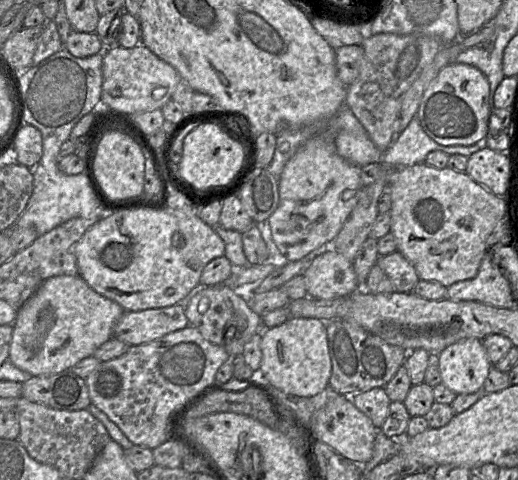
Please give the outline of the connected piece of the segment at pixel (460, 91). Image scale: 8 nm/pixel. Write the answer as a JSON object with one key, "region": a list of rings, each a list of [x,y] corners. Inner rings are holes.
{"region":[[[451,63],[443,67],[436,78],[424,91],[416,118],[424,132],[436,143],[443,146],[483,144],[487,138],[488,121],[493,109],[489,101],[489,82],[476,67]]]}

